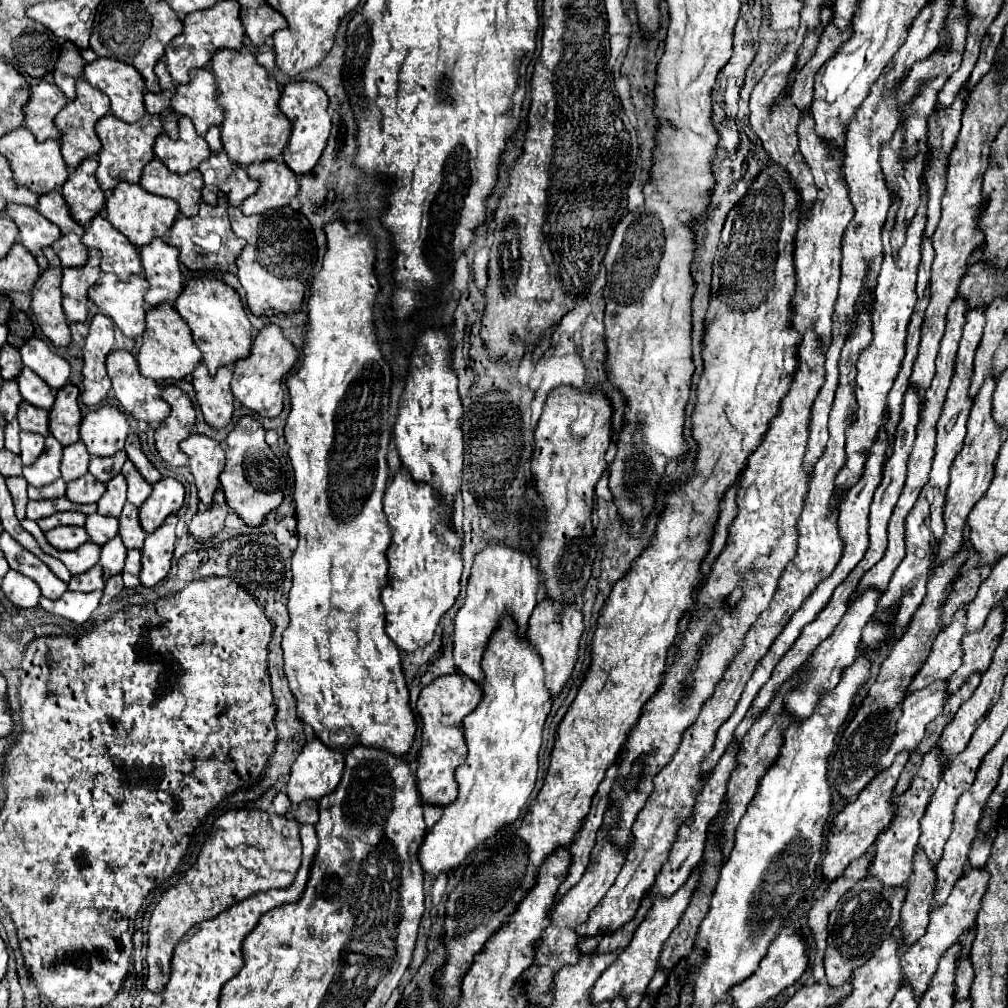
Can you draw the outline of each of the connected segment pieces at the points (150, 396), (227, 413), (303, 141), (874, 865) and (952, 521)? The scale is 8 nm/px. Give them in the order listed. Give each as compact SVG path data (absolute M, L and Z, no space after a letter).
M115 350L107 356L107 372L109 378L113 382L113 390L117 400L121 402L121 406L125 408L127 414L131 414L135 420L143 420L143 422L163 422L165 416L169 416L171 408L169 404L165 404L165 400L161 398L161 390L157 386L155 380L149 380L145 376L141 376L139 368L137 368L137 360L131 352L125 350Z
M199 364L193 372L193 386L203 418L211 428L223 428L233 416L233 392L231 392L231 368L223 366L217 376L209 376L207 368Z
M289 82L283 88L279 108L293 124L291 140L283 150L283 160L297 176L311 172L311 168L319 162L319 156L327 144L331 132L331 118L327 114L327 106L329 106L329 98L325 90L315 82Z
M933 748L929 754L923 756L923 764L921 764L919 772L913 776L909 790L905 794L901 794L897 800L897 810L895 810L895 818L893 818L891 826L879 836L879 840L875 844L875 856L871 858L871 864L869 864L869 876L877 878L883 884L883 888L903 886L909 878L913 852L915 852L915 848L919 844L919 836L921 836L919 820L925 814L929 798L933 796L933 792L941 780L941 772L943 772L943 764L939 762L939 756L941 756L939 748Z
M985 380L981 392L977 394L977 400L973 402L969 420L967 420L967 436L965 436L965 444L963 450L957 454L953 466L951 466L951 480L949 480L949 488L947 488L947 500L945 500L945 534L939 540L939 548L937 548L937 556L931 564L931 572L941 566L945 560L953 558L955 554L961 552L963 544L965 544L965 524L967 524L967 516L973 510L973 506L981 500L981 496L987 492L993 476L995 476L995 460L999 454L999 446L1001 446L1001 428L997 428L997 424L993 424L993 416L991 416L991 396L995 390L995 380Z

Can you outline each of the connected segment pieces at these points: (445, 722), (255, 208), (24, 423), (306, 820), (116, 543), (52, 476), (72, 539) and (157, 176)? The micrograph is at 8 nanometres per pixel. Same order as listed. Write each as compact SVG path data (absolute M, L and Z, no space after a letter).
M447 674L433 680L429 686L421 690L417 700L417 712L423 722L423 742L419 752L419 766L417 766L417 788L421 798L427 804L447 806L457 798L457 782L455 782L455 768L465 762L467 746L463 740L461 724L463 718L477 708L481 702L483 690L471 678L463 674Z
M275 160L263 164L251 164L247 168L247 174L259 180L261 186L257 194L249 196L249 200L241 204L241 212L245 216L265 214L267 210L289 206L291 198L299 192L297 176L285 164L279 164Z
M21 402L19 404L19 414L17 414L17 420L19 420L19 426L21 430L27 430L27 432L37 432L37 434L43 434L47 436L49 434L49 418L47 418L47 410L43 408L37 408L37 406L29 406L27 402Z
M305 802L301 806L293 806L287 814L287 818L295 818L299 824L317 824L319 820L319 810L317 810L317 802Z
M115 536L107 544L103 544L101 546L101 560L99 560L99 564L103 568L103 576L111 578L111 576L119 574L123 570L125 556L127 556L127 548L123 546L119 536Z
M47 436L45 452L29 466L23 466L23 478L31 486L47 486L59 478L59 464L61 464L63 446L53 438Z
M57 526L45 532L45 536L49 544L59 550L75 550L89 540L85 528L79 528L79 526Z
M155 158L149 162L149 166L145 166L139 184L151 194L173 198L179 204L183 216L195 216L199 212L203 188L203 178L199 170L193 170L185 176L177 176L169 172L159 158Z

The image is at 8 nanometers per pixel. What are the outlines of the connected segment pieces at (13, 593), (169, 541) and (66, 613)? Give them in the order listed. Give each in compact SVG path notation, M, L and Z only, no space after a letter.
M9 570L5 574L5 578L1 582L1 590L7 596L7 600L11 600L19 608L33 608L33 606L37 606L37 600L41 598L39 586L31 578L27 578L15 570Z
M169 516L169 520L165 520L165 524L157 528L157 532L147 534L145 546L141 550L143 568L139 576L143 586L155 586L167 576L175 548L175 526L177 516Z
M65 592L61 598L57 600L49 600L49 598L41 598L39 606L45 612L63 616L75 624L83 624L89 620L89 616L93 614L93 610L99 606L101 600L101 592Z

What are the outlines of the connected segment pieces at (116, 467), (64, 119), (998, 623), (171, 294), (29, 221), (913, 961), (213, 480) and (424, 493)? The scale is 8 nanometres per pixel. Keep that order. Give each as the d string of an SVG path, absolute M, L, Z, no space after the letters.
M125 450L117 452L117 456L109 456L109 460L97 460L97 456L91 458L91 464L89 464L89 472L103 484L107 484L113 476L117 476L123 468L127 460L127 454Z
M79 78L77 80L77 98L73 102L69 102L57 114L57 128L61 128L61 132L63 132L61 154L63 154L63 160L67 162L69 168L77 168L85 158L99 154L101 142L95 134L95 122L107 114L109 114L109 98L103 92L99 92L97 88L93 88L89 82Z
M993 608L993 612L985 620L985 626L979 632L965 634L961 638L963 664L947 680L947 694L955 694L959 690L959 686L971 674L983 674L989 668L993 652L997 648L997 640L999 640L1001 632L1003 632L1003 622L1005 622L1003 610Z
M157 238L145 248L141 248L141 262L145 278L151 284L145 296L147 306L155 308L163 302L175 302L183 290L179 250Z
M9 204L5 214L17 224L19 228L19 242L37 258L41 270L47 270L49 262L43 254L43 248L51 246L55 240L61 238L61 230L41 216L35 208L25 208L19 204Z
M967 868L965 876L955 884L953 892L949 894L947 904L933 908L933 912L929 916L927 932L901 958L903 978L913 988L913 994L917 998L921 998L923 992L927 990L929 980L933 978L933 974L937 970L937 962L945 954L945 950L951 948L957 942L961 932L965 932L967 928L971 928L975 924L977 912L981 908L981 896L985 894L985 884L987 882L989 882L989 872L985 872L985 868Z
M193 434L181 442L181 450L189 456L189 470L195 478L199 500L211 506L213 494L219 488L219 474L225 468L223 446L203 434Z
M403 468L387 486L383 510L391 528L391 544L387 548L389 582L381 590L385 606L385 632L399 650L415 652L433 640L441 616L455 604L459 596L459 578L463 570L459 540L461 532L447 526L449 512L437 504L433 488L417 484Z

